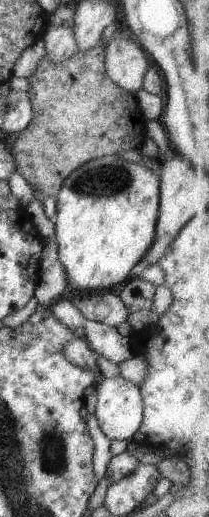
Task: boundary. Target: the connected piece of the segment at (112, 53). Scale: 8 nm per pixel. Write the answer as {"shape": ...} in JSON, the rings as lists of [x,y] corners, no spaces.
{"shape":[[[121,28],[118,35],[104,45],[104,49],[108,79],[120,89],[135,94],[141,88],[144,73],[149,67],[144,51],[125,28]]]}

